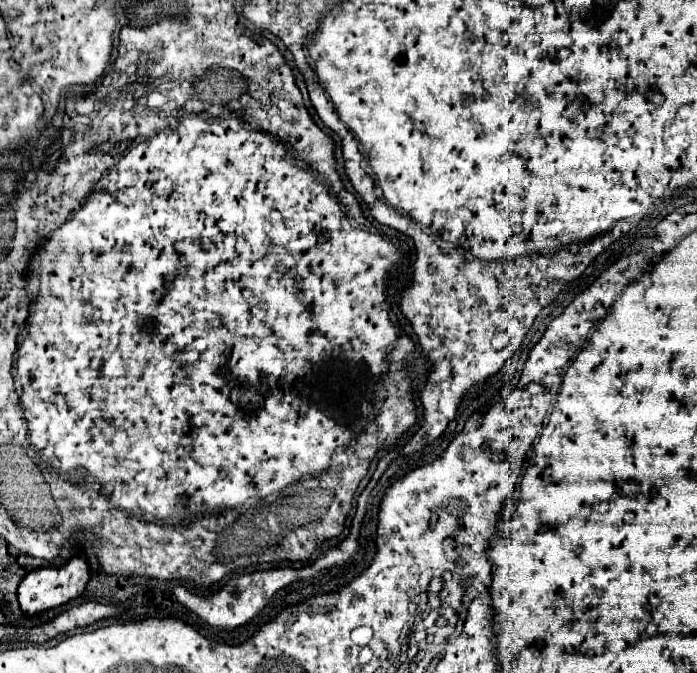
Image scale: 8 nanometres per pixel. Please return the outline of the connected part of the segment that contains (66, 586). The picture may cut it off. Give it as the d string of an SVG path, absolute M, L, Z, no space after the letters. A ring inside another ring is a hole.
M75 557L59 569L35 569L29 575L25 575L25 579L21 581L21 585L17 589L17 599L19 599L21 611L31 617L31 615L43 613L47 609L65 605L67 601L79 597L85 591L89 577L91 577L91 573L89 573L89 565L87 565L85 557Z

